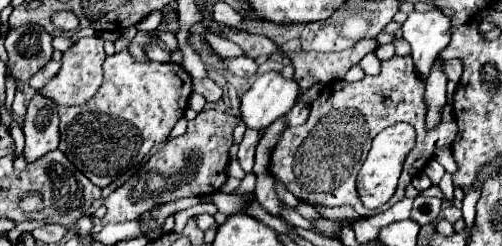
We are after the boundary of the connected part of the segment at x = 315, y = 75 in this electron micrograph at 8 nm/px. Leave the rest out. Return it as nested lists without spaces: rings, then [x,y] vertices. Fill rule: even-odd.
[[[359,40],[355,46],[333,52],[333,54],[317,54],[317,52],[287,52],[295,66],[293,80],[299,84],[299,96],[305,94],[313,84],[329,84],[333,80],[343,80],[347,70],[359,60],[377,48],[377,40]],[[309,84],[309,88],[301,86]]]

